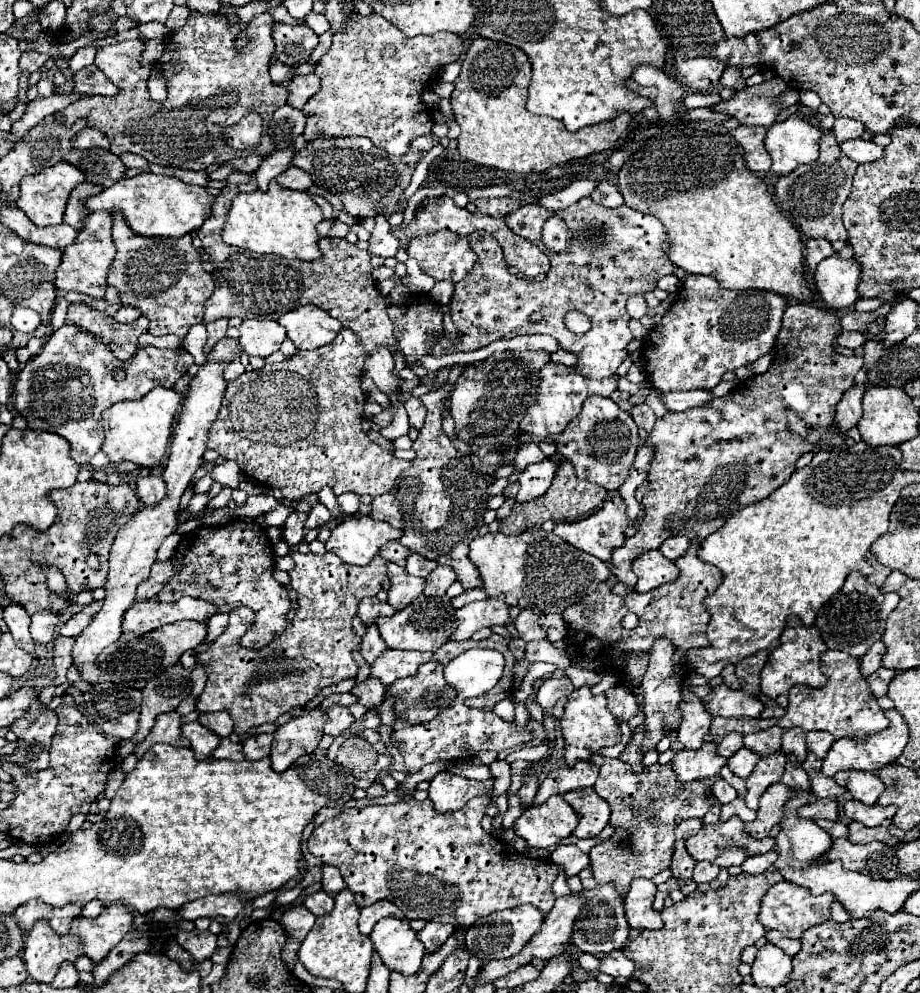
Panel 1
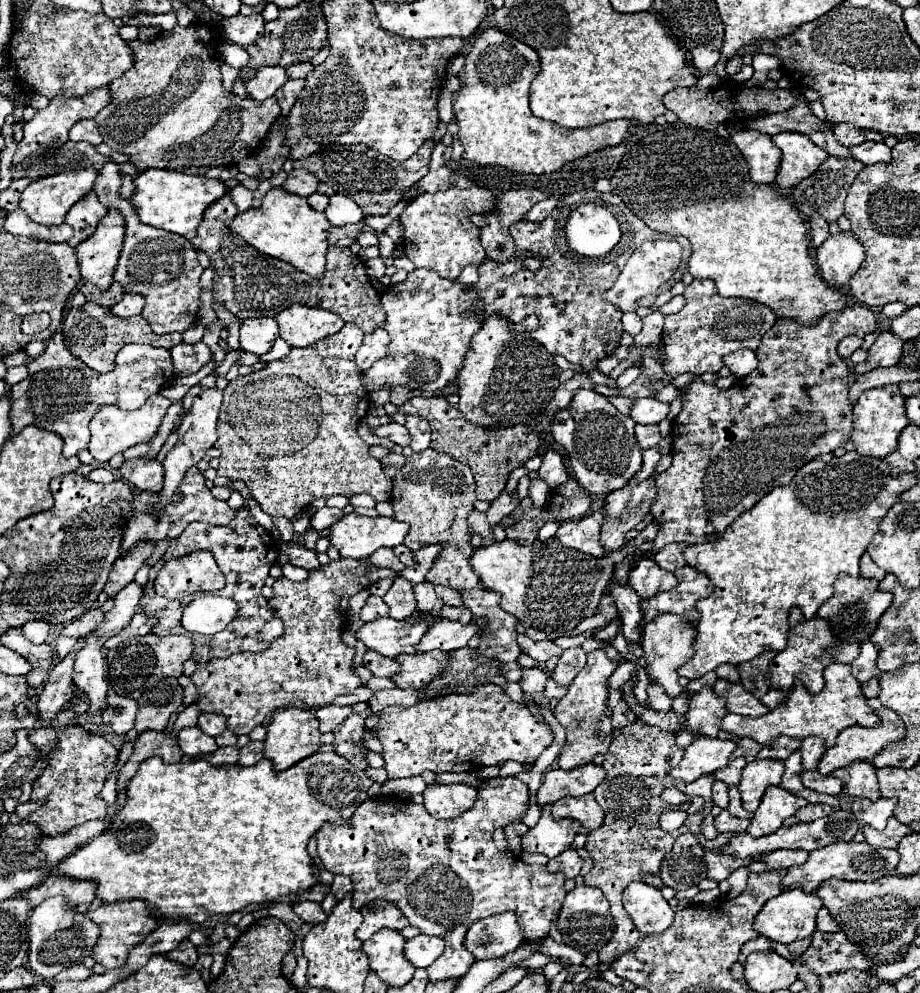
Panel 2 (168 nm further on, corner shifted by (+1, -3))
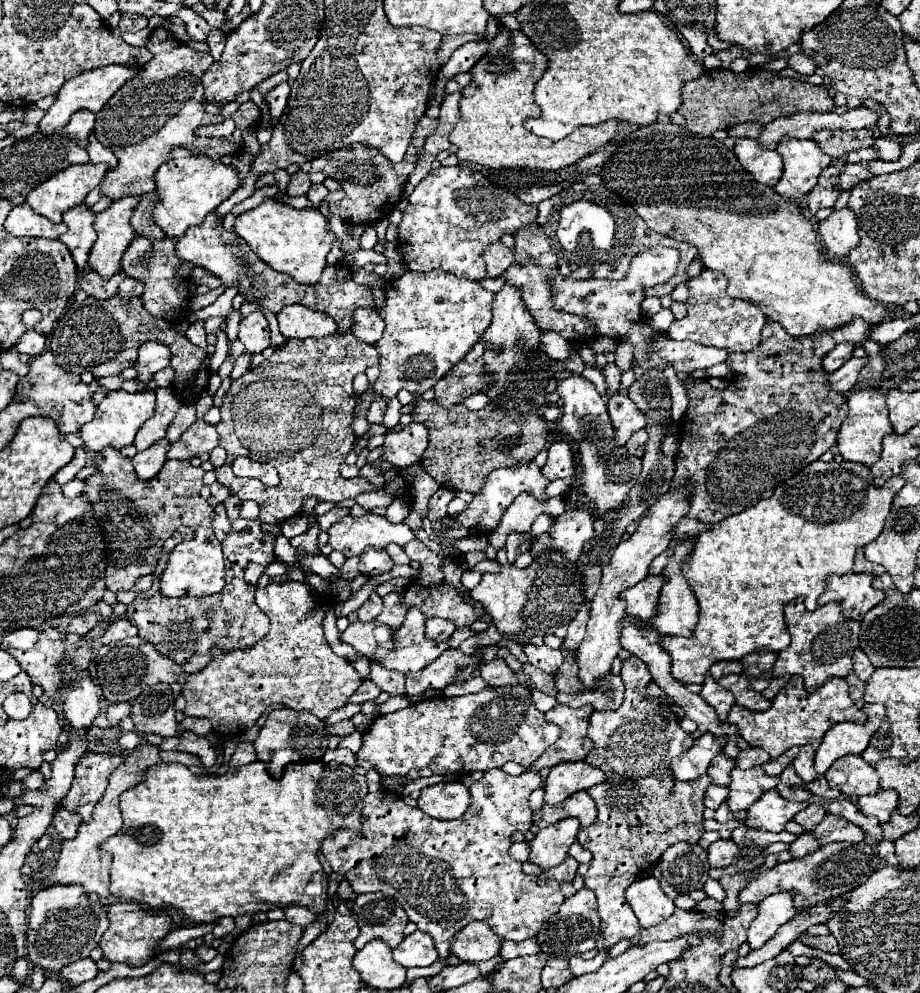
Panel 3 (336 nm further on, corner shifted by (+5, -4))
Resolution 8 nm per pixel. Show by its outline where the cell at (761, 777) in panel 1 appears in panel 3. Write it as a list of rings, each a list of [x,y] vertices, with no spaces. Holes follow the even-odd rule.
[[[761,766],[741,770],[733,768],[731,772],[731,784],[729,784],[729,808],[731,812],[747,810],[755,800],[761,798],[763,792],[777,786],[777,776],[769,776],[763,772]]]

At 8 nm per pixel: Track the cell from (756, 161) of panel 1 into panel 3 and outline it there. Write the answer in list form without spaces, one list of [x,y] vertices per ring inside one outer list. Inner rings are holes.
[[[739,138],[735,142],[735,156],[753,178],[765,186],[775,186],[783,172],[783,160],[775,150],[763,148],[757,140]]]

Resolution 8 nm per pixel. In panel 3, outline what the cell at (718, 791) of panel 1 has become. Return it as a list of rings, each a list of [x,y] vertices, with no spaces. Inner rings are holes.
[[[711,784],[711,786],[707,788],[707,792],[705,792],[705,806],[711,808],[711,810],[717,810],[719,804],[727,800],[727,794],[729,794],[729,788]]]

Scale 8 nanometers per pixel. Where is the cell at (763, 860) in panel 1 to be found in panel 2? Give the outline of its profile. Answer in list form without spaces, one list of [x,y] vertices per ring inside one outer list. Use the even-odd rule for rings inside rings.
[[[777,849],[765,857],[765,863],[769,865],[769,869],[787,869],[793,865],[803,865],[807,861],[807,857],[809,857],[809,853],[803,849],[795,849],[795,851]]]

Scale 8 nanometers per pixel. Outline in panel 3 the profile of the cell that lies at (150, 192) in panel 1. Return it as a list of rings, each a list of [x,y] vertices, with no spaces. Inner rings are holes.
[[[175,148],[169,162],[159,166],[155,172],[155,186],[157,202],[153,208],[153,222],[167,236],[181,238],[189,226],[203,224],[205,216],[239,188],[239,180],[237,172],[229,166],[223,166],[219,160],[209,160],[207,156],[195,156],[189,150]]]

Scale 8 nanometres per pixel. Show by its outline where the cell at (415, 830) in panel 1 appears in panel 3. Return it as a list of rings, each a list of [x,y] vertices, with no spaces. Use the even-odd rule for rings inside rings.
[[[489,770],[469,788],[471,804],[467,812],[461,818],[449,822],[439,822],[423,814],[419,808],[407,806],[403,798],[391,790],[379,790],[375,794],[367,794],[363,800],[361,830],[351,832],[339,828],[331,832],[321,842],[321,852],[331,864],[333,872],[349,880],[355,894],[381,892],[395,898],[407,912],[409,920],[417,924],[417,930],[431,934],[439,952],[439,960],[447,960],[451,956],[451,938],[473,920],[487,920],[493,928],[497,928],[497,932],[503,932],[505,940],[521,942],[537,936],[543,924],[559,910],[565,900],[557,880],[539,884],[537,876],[525,874],[521,870],[521,862],[515,862],[509,856],[509,836],[515,830],[531,828],[529,794],[541,784],[543,778],[537,772],[509,776],[503,770]]]

